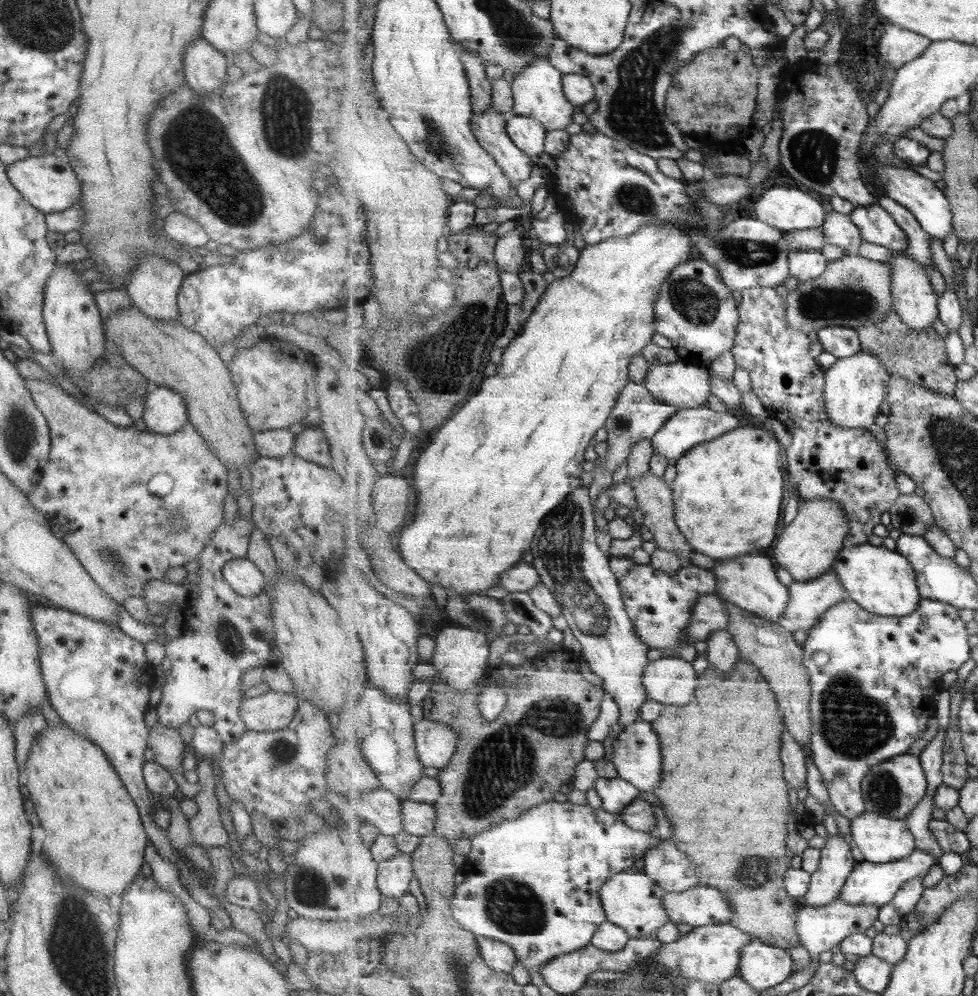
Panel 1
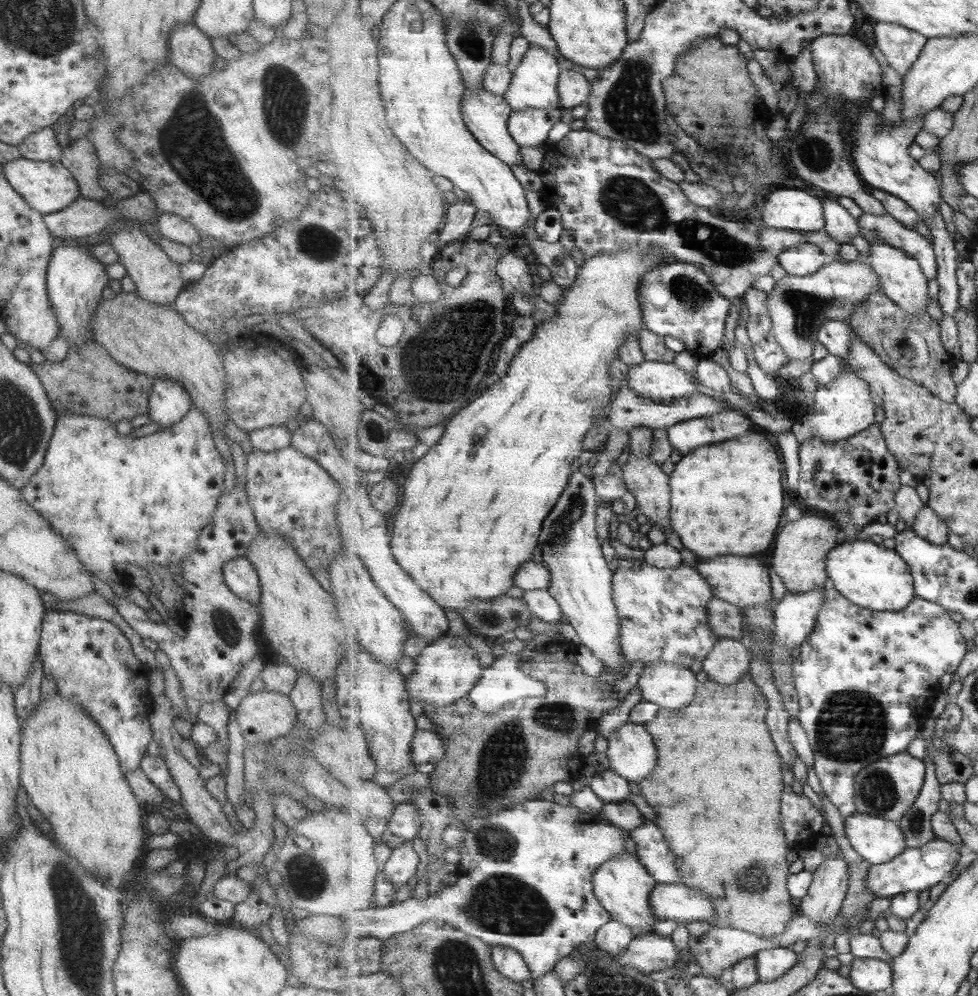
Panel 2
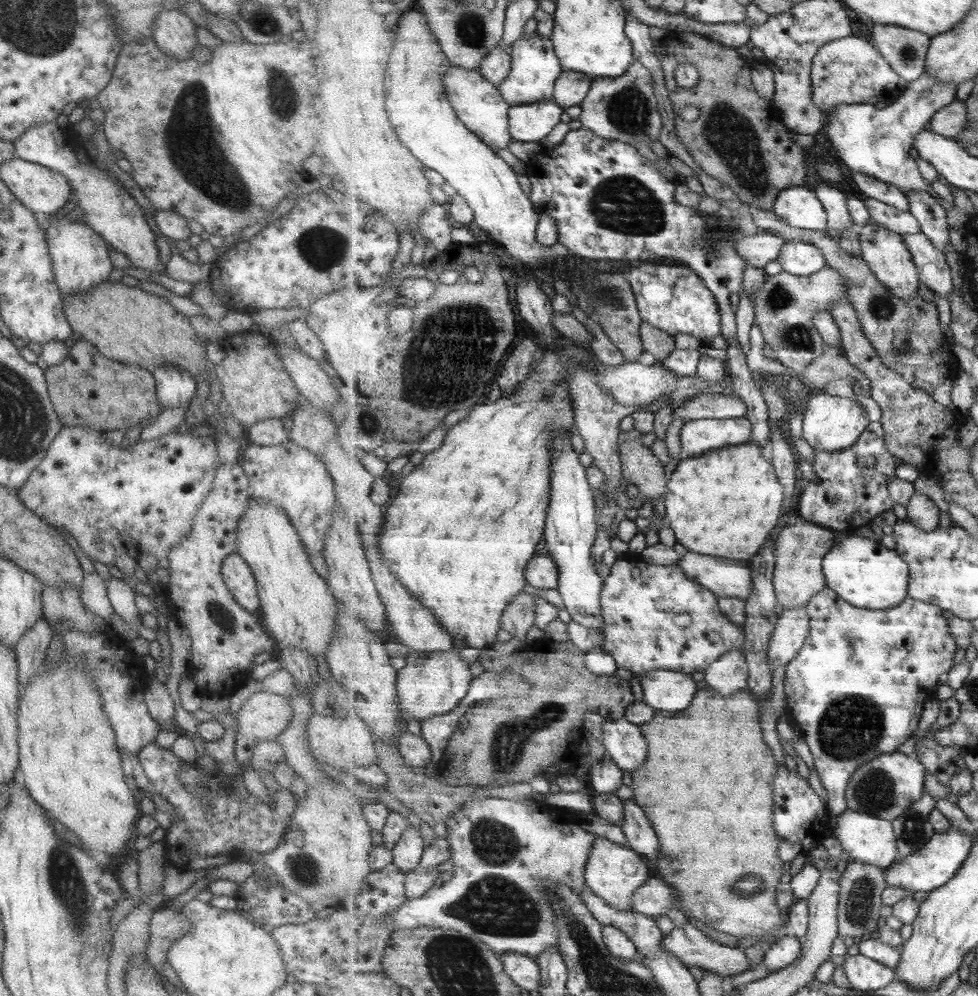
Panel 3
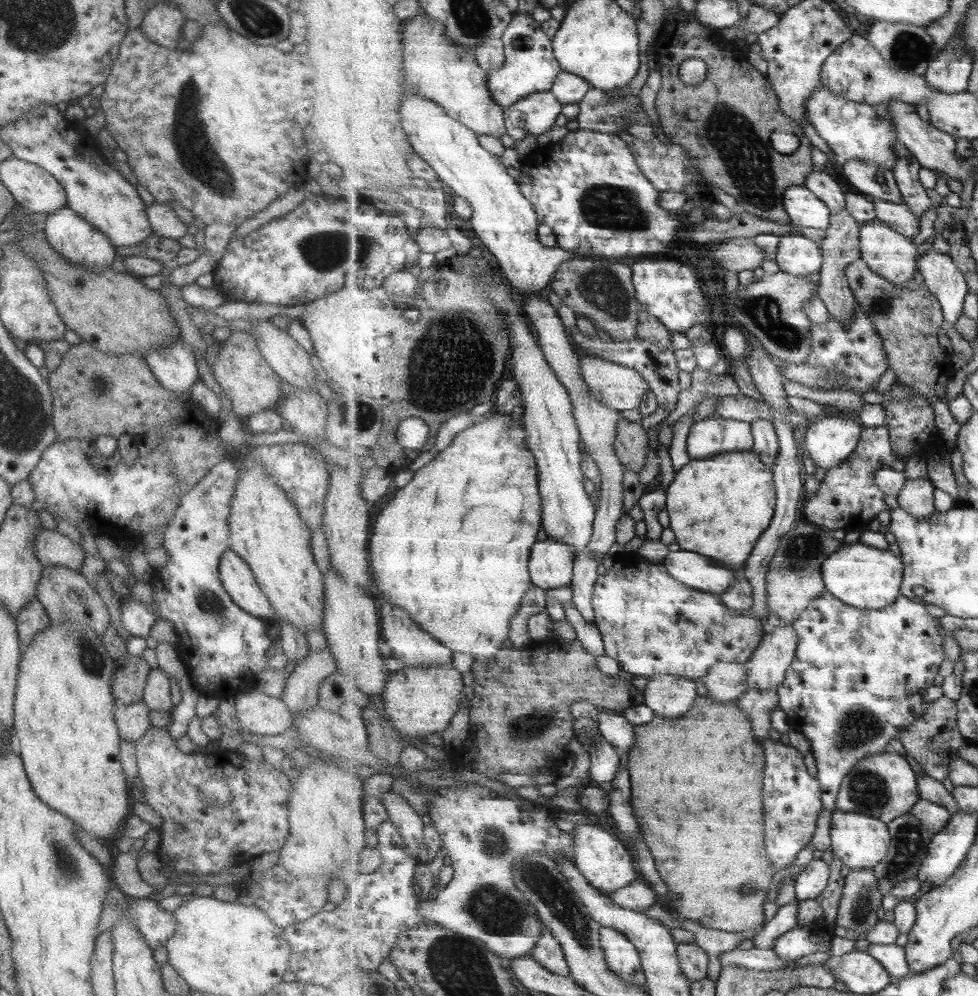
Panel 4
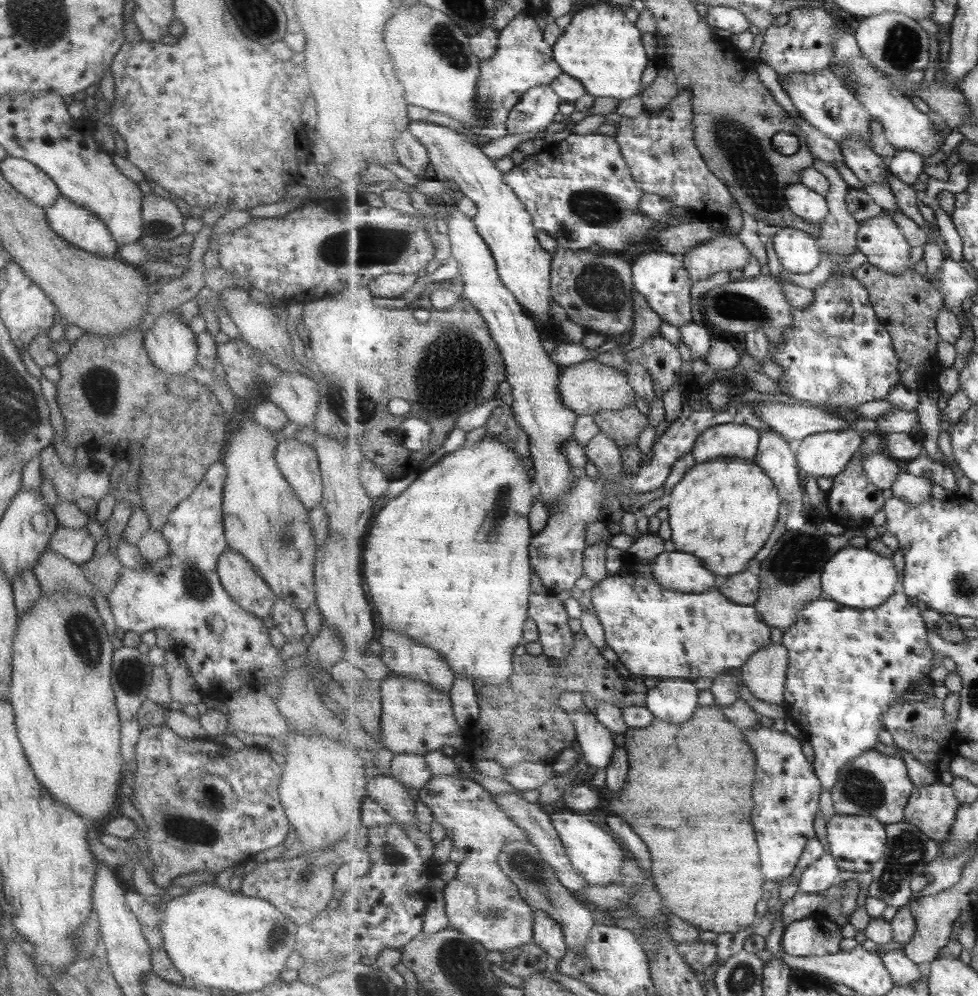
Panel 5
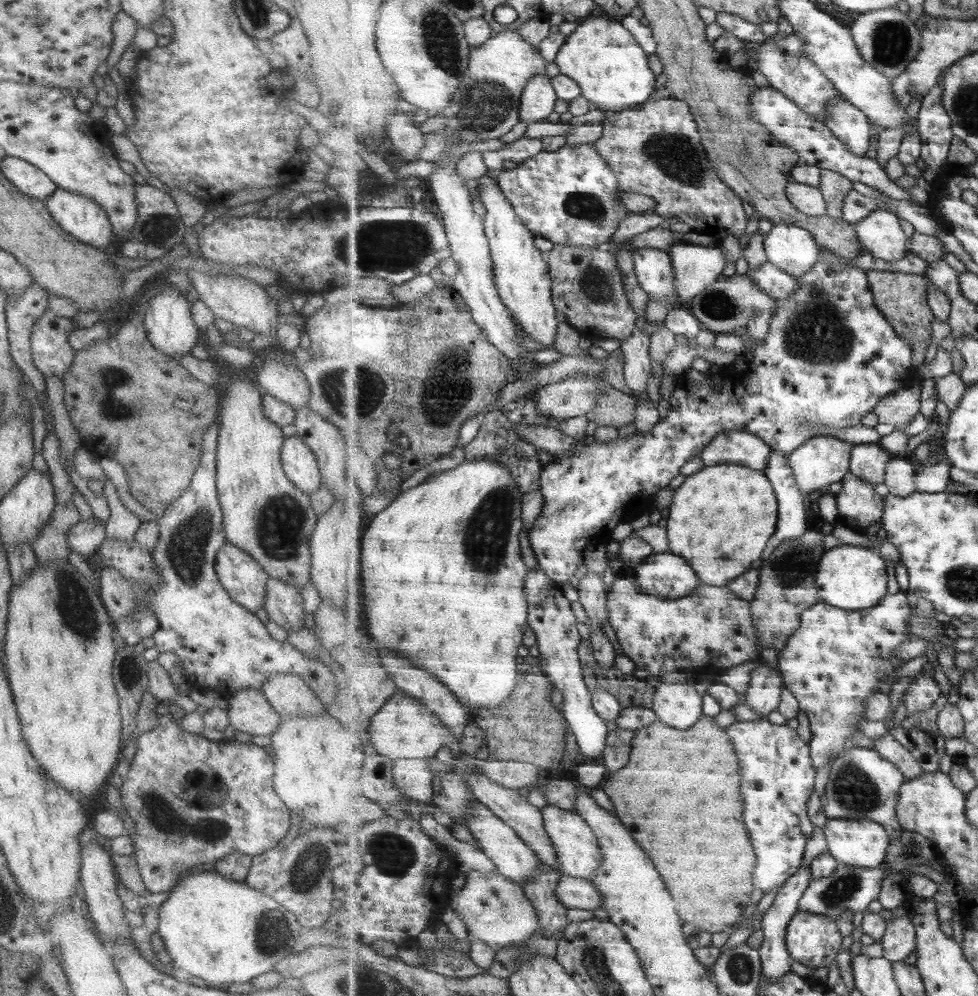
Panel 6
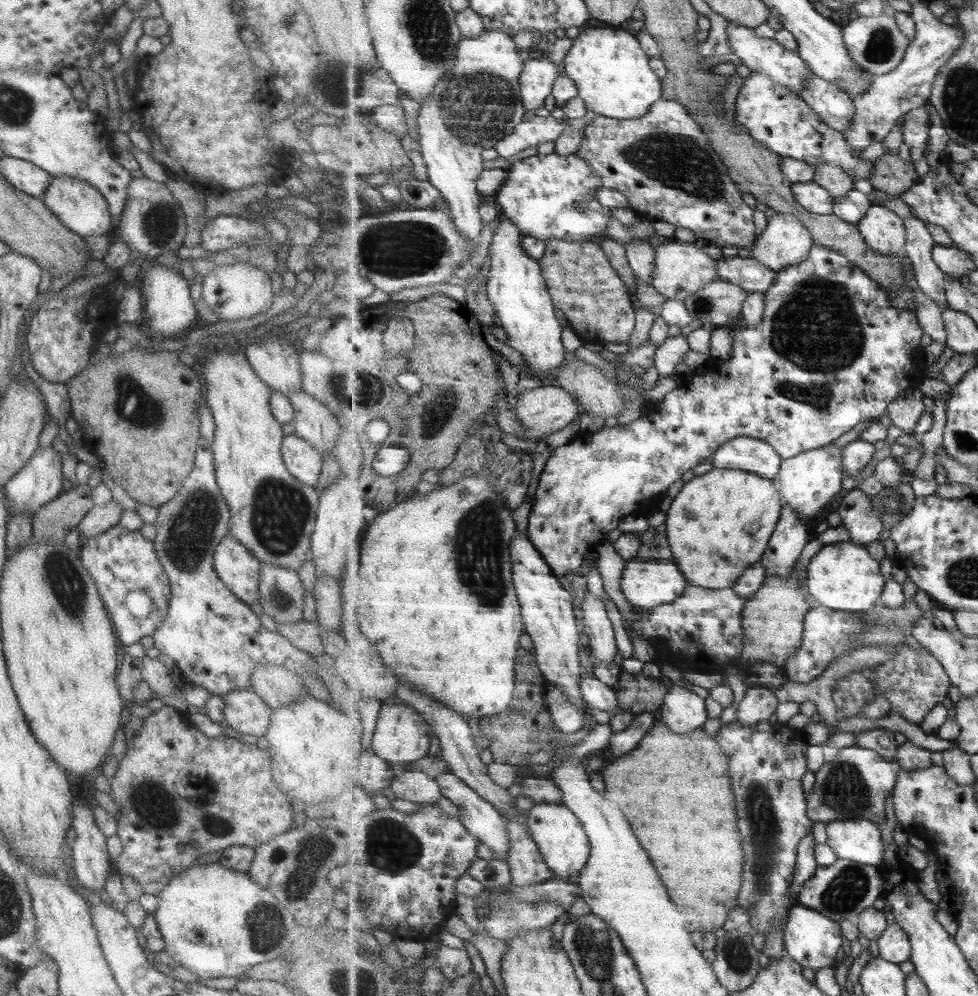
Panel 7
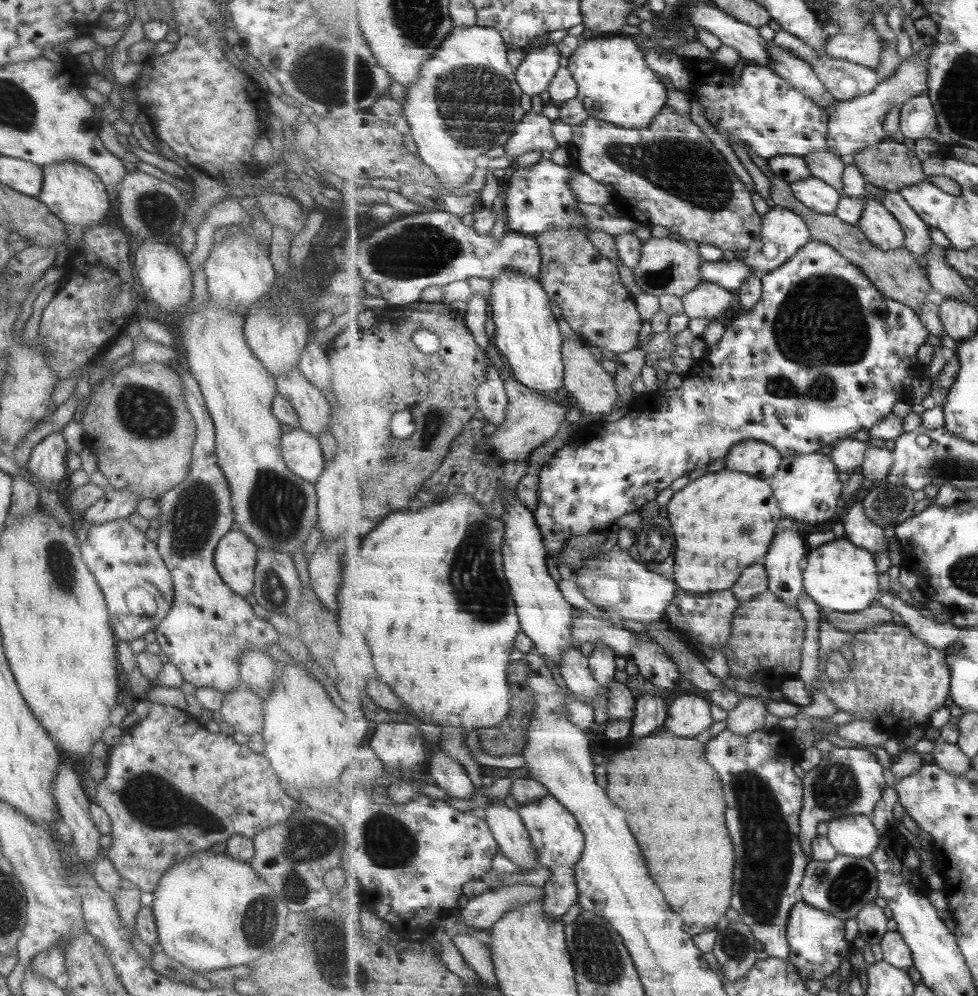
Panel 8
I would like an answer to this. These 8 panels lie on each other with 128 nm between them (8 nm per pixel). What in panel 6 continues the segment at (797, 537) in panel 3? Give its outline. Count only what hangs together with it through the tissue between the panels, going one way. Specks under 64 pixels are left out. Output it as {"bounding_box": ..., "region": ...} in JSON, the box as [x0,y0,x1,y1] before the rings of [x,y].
{"bounding_box":[751,530,827,654],"region":[[[807,530],[797,540],[783,542],[758,565],[761,582],[755,600],[751,601],[754,623],[759,629],[758,652],[769,648],[777,654],[783,652],[794,631],[802,625],[802,614],[822,601],[815,581],[819,563],[827,555],[823,535],[818,530]]]}

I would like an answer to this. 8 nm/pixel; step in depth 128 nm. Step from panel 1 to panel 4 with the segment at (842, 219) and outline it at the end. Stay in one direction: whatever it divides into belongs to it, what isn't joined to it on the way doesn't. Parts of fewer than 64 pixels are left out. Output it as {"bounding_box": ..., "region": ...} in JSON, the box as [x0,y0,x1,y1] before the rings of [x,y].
{"bounding_box":[804,171,847,214],"region":[[[814,171],[807,178],[804,186],[826,202],[832,214],[839,214],[842,210],[847,209],[846,193],[833,176],[825,172]]]}

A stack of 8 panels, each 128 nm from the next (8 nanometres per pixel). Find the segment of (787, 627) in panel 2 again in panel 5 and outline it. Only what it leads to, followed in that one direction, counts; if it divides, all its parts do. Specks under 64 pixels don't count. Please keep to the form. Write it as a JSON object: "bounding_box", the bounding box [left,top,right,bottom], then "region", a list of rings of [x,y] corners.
{"bounding_box":[740,643,790,705],"region":[[[772,643],[759,650],[740,670],[746,687],[756,698],[769,704],[783,705],[790,654],[785,643]]]}

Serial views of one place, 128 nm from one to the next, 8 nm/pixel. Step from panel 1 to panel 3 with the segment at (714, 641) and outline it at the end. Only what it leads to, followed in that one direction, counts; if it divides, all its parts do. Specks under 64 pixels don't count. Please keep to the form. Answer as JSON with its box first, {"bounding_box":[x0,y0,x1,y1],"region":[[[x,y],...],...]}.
{"bounding_box":[704,650,749,695],"region":[[[729,650],[717,662],[713,662],[705,671],[704,685],[713,687],[722,695],[732,695],[748,688],[749,666],[744,650]]]}

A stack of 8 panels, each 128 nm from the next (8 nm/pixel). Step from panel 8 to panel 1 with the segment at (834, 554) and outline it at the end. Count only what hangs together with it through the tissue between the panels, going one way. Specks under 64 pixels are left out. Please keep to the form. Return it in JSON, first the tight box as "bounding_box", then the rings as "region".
{"bounding_box":[833,544,920,617],"region":[[[883,544],[846,545],[835,560],[833,570],[837,572],[849,598],[858,602],[873,614],[888,617],[911,616],[920,605],[918,576],[909,559],[897,551],[888,550]]]}

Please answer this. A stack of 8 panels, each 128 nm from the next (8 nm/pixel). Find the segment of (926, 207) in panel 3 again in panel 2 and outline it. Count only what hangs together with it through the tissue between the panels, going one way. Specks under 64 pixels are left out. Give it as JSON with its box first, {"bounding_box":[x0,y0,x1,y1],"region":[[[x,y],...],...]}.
{"bounding_box":[925,213,961,317],"region":[[[939,213],[925,220],[929,228],[933,231],[935,247],[938,256],[938,276],[939,284],[938,301],[943,309],[944,315],[955,317],[960,309],[960,286],[958,283],[957,269],[961,255],[955,248],[955,241],[947,232],[945,220]]]}

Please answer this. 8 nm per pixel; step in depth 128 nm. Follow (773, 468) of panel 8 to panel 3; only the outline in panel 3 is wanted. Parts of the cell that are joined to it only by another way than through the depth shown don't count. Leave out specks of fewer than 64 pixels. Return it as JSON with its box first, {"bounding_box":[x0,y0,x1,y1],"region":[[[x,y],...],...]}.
{"bounding_box":[680,418,753,457],"region":[[[750,418],[690,420],[680,428],[681,448],[691,457],[752,440],[753,423]]]}

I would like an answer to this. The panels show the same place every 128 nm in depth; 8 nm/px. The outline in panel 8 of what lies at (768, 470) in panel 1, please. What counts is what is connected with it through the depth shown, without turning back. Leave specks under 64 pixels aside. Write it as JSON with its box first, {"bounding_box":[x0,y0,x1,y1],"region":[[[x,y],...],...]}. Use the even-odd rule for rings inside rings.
{"bounding_box":[666,468,785,594],"region":[[[727,468],[690,481],[673,494],[666,509],[677,542],[673,580],[679,590],[691,594],[732,589],[747,566],[762,562],[769,554],[779,521],[785,518],[771,480]],[[731,558],[739,562],[733,570],[725,566]]]}

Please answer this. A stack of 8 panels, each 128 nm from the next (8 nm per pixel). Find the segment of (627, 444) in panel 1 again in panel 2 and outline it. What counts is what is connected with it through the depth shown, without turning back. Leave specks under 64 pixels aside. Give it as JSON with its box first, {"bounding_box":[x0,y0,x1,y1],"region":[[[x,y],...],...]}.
{"bounding_box":[610,358,727,434],"region":[[[616,358],[610,363],[613,370],[613,376],[616,384],[617,393],[614,396],[614,400],[610,405],[610,424],[611,427],[617,430],[624,430],[628,434],[636,428],[642,426],[648,426],[651,430],[661,430],[662,428],[669,428],[674,424],[679,424],[692,418],[703,418],[727,409],[723,409],[721,403],[713,399],[711,396],[707,396],[701,393],[695,393],[689,398],[681,398],[676,402],[669,404],[657,404],[651,399],[641,396],[637,391],[633,391],[628,383],[628,376],[630,373],[630,366],[623,362],[620,358]]]}

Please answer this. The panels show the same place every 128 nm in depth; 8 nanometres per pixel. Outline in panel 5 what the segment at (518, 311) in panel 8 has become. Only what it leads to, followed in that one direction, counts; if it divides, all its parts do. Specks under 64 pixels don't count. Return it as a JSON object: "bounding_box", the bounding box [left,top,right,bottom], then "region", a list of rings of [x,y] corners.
{"bounding_box":[408,119,555,328],"region":[[[424,119],[412,121],[408,130],[427,147],[436,177],[443,182],[447,179],[454,181],[457,194],[475,202],[478,213],[473,218],[474,223],[494,254],[500,277],[538,326],[545,328],[552,319],[552,264],[555,252],[548,251],[539,242],[539,229],[531,211],[507,184],[496,162],[483,152],[480,145],[472,144],[462,133]]]}

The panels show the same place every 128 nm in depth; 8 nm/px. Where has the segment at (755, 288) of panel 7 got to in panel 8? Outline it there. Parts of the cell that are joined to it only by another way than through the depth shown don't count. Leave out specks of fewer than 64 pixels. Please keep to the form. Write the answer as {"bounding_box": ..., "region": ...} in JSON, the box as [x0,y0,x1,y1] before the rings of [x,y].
{"bounding_box":[702,259,754,292],"region":[[[739,259],[702,262],[702,275],[705,282],[720,284],[724,289],[737,292],[742,284],[754,274],[754,268]]]}

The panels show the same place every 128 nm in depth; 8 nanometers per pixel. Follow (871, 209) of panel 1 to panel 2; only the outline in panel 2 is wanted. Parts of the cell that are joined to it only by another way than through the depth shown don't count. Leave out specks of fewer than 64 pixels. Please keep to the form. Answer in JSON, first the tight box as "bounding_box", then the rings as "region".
{"bounding_box":[858,213,938,280],"region":[[[863,213],[858,218],[860,236],[869,244],[885,242],[899,250],[905,250],[918,259],[929,280],[938,276],[938,256],[933,243],[915,229],[907,228],[899,219],[889,213],[874,215]]]}

